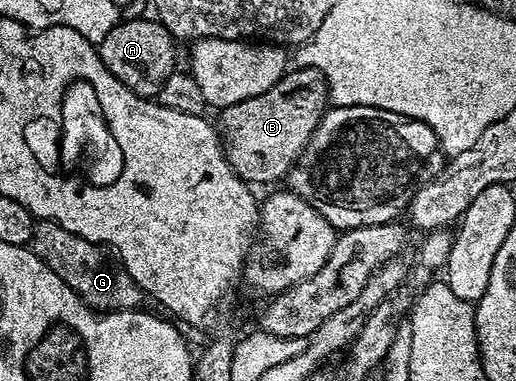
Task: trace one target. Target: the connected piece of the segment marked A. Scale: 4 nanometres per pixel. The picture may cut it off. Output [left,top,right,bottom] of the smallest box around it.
[98,19,176,99]

